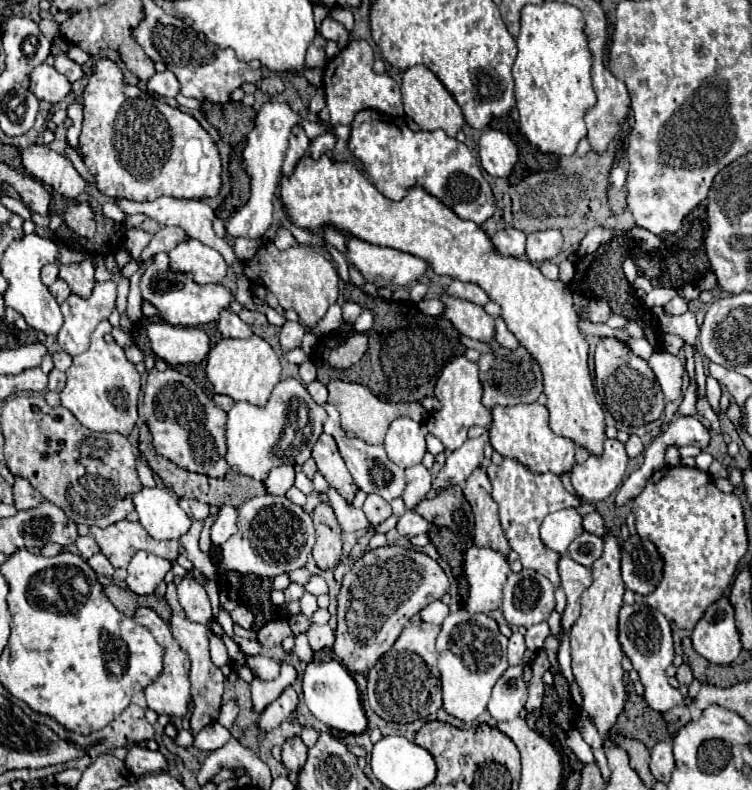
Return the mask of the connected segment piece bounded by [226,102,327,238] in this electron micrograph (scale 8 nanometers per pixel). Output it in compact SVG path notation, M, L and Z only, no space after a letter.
M266 102L254 121L254 130L248 134L246 138L246 146L243 150L243 165L246 172L252 178L252 196L246 202L246 206L242 206L228 222L226 222L226 232L232 238L262 238L264 232L272 226L272 200L274 194L278 190L278 182L280 182L280 168L288 150L288 138L292 132L292 126L301 125L305 129L310 139L319 136L327 131L327 128L321 123L310 123L302 119L296 112L290 110L288 104L280 104L280 102Z

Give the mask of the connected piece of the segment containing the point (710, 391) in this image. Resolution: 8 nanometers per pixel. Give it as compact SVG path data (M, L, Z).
M712 376L706 378L706 398L710 400L710 406L712 406L716 412L720 412L720 404L718 404L718 400L720 400L720 384L718 384L718 380L712 378Z

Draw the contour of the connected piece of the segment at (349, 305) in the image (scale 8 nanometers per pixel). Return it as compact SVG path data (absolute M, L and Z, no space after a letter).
M346 302L346 304L342 306L342 312L344 312L344 322L346 322L346 324L354 324L356 318L360 316L362 308L360 308L356 302Z

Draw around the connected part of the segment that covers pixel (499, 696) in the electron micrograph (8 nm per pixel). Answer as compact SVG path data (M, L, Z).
M520 662L516 666L510 666L504 676L496 682L496 688L492 688L492 698L488 702L488 712L494 720L514 720L520 710L526 704L528 698L528 686L524 682L524 666L526 662Z

